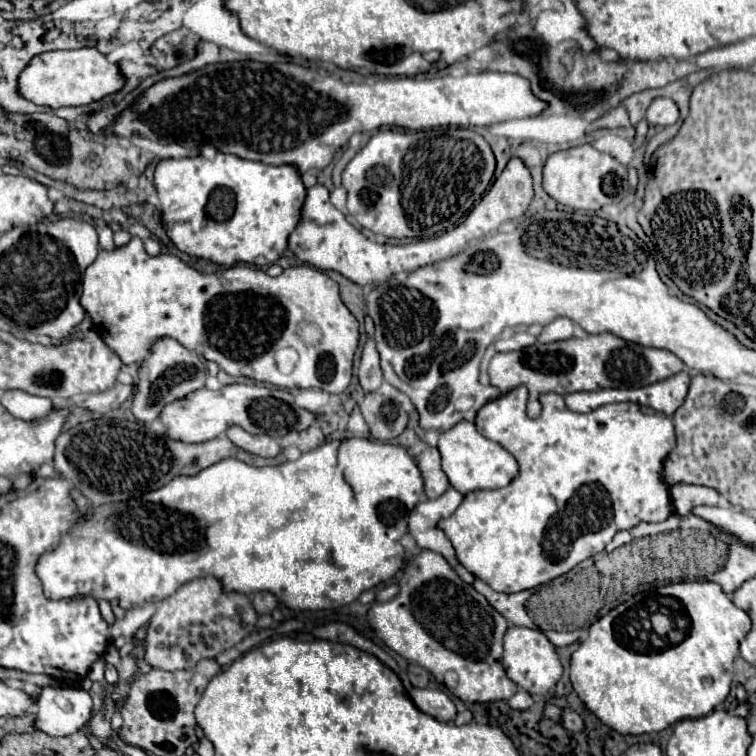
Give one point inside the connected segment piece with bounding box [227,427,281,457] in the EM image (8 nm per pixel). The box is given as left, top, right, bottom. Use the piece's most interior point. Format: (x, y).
(263, 445)

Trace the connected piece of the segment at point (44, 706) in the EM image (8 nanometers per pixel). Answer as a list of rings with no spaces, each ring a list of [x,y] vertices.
[[[43,687],[37,701],[37,729],[59,737],[71,735],[91,719],[91,695],[77,687]]]

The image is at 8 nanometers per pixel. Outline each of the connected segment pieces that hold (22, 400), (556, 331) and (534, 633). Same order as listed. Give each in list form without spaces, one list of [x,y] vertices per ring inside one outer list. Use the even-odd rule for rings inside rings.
[[[5,391],[3,399],[1,399],[1,405],[13,417],[25,419],[25,421],[41,419],[41,417],[45,417],[53,409],[51,399],[47,399],[47,397],[35,397],[35,395],[23,393],[23,391]]]
[[[559,317],[553,323],[549,323],[547,327],[543,327],[543,333],[539,335],[539,343],[563,341],[563,339],[571,339],[571,335],[573,335],[573,321]]]
[[[511,625],[505,631],[505,643],[503,643],[503,667],[505,673],[511,681],[515,681],[521,689],[525,689],[531,695],[545,695],[549,693],[555,683],[561,679],[561,661],[559,655],[555,653],[553,643],[539,631],[539,629],[529,629],[529,627],[515,627]]]

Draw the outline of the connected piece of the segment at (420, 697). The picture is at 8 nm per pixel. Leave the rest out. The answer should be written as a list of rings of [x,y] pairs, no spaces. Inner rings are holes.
[[[413,689],[409,695],[423,713],[435,717],[437,721],[453,721],[457,715],[455,703],[439,689]]]

